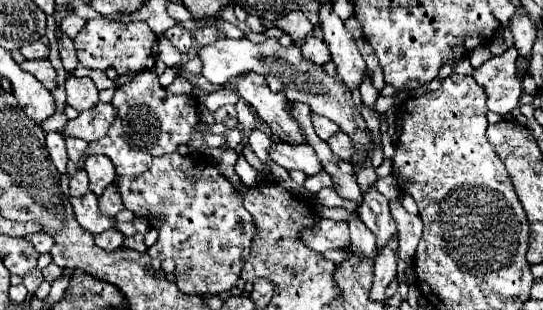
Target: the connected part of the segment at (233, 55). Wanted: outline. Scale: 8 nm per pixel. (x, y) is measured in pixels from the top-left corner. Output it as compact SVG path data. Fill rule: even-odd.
M218 39L206 47L200 47L198 57L202 61L200 73L210 83L222 85L228 79L238 77L240 73L254 71L258 75L264 75L266 83L270 85L270 89L274 93L284 93L290 101L306 103L306 105L310 105L310 109L314 113L324 115L330 121L334 121L342 133L352 137L352 147L354 147L356 155L364 157L358 161L358 169L356 169L356 181L360 185L360 191L364 193L364 189L368 189L368 185L376 183L374 167L368 161L368 151L372 147L372 135L370 135L370 129L366 127L366 121L362 119L362 115L358 113L358 109L352 101L352 93L348 93L348 89L344 89L344 81L340 81L340 77L330 77L324 71L324 67L318 67L316 63L304 59L300 53L300 47L296 47L296 45L282 47L278 39L266 39L264 43L252 43L248 39Z

